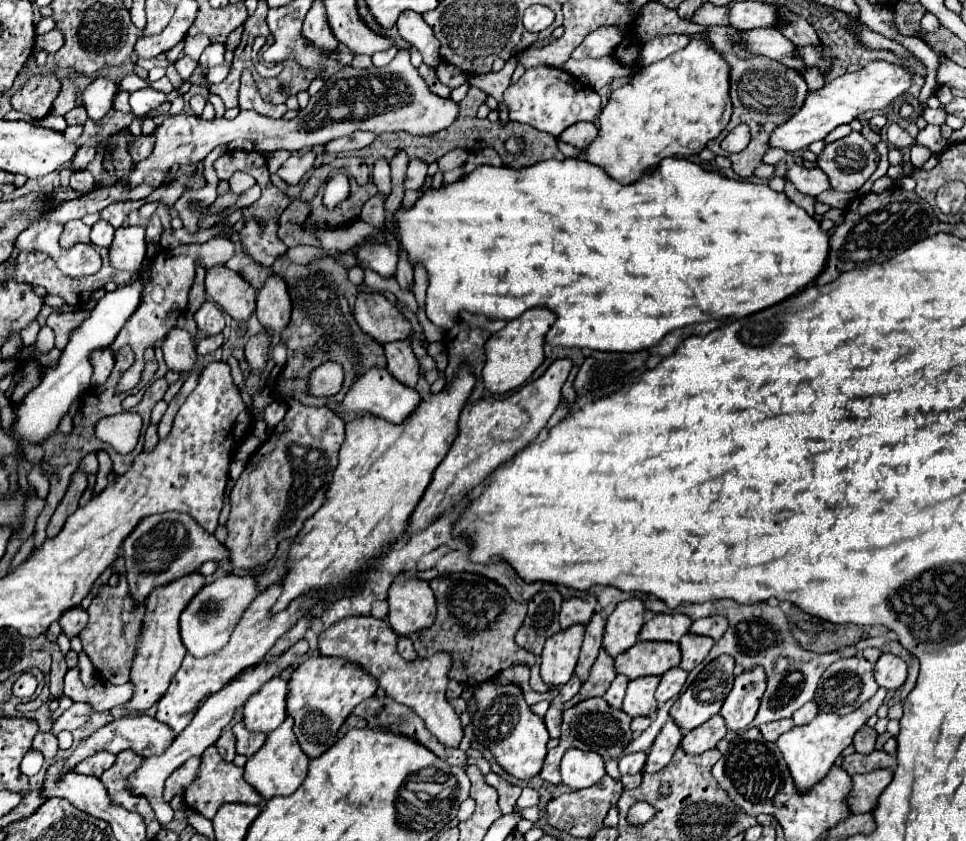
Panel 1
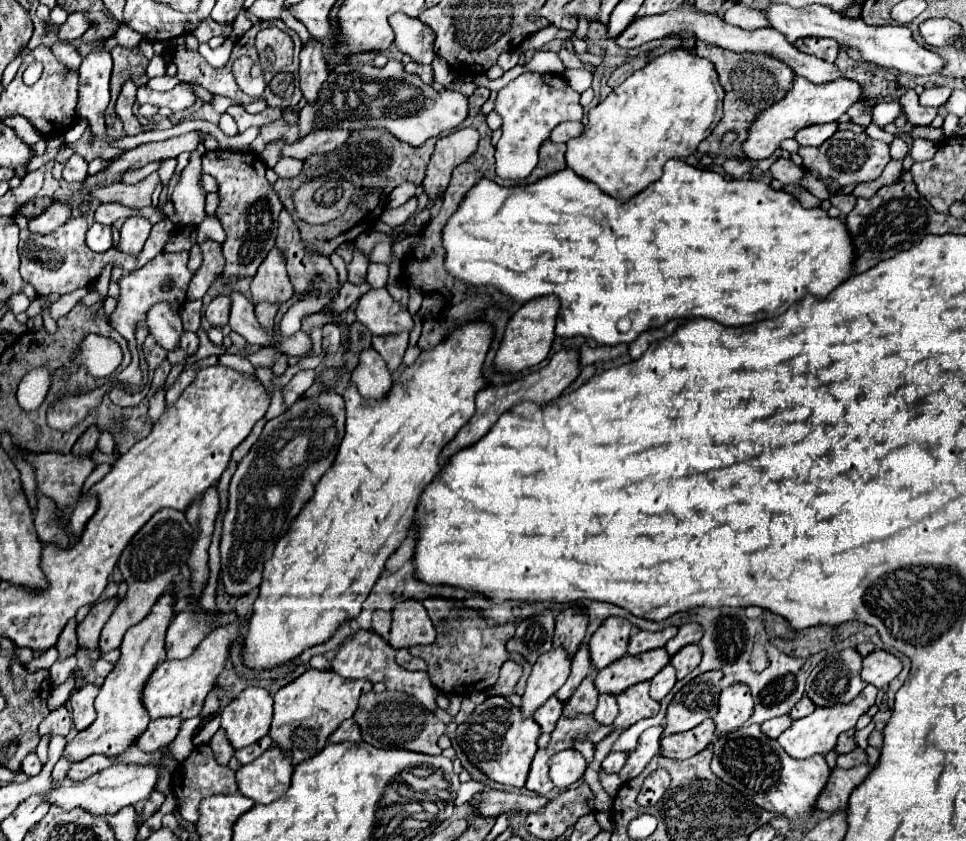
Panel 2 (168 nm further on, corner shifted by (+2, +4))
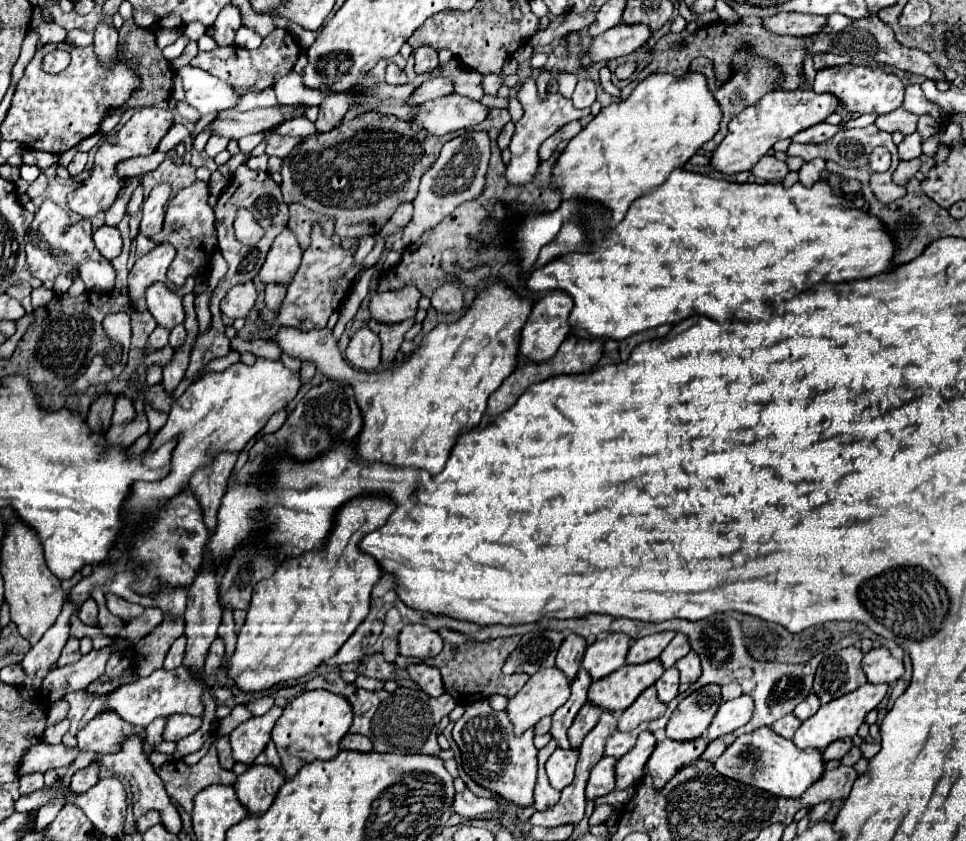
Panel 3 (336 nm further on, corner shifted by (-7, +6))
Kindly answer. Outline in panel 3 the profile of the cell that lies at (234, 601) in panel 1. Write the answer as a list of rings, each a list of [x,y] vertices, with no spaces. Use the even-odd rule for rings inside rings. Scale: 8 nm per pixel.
[[[181,636],[181,638],[177,638],[173,642],[173,646],[171,646],[171,650],[169,650],[169,654],[167,654],[165,662],[163,662],[163,668],[167,668],[167,670],[179,668],[181,662],[183,662],[183,654],[185,654],[185,638]]]

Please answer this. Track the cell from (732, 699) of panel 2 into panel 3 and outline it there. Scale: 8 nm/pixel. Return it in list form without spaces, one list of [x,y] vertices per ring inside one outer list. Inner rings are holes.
[[[739,696],[735,700],[723,702],[711,722],[711,726],[707,728],[707,736],[709,740],[715,740],[723,734],[735,732],[737,728],[745,726],[753,716],[753,698],[751,696]]]

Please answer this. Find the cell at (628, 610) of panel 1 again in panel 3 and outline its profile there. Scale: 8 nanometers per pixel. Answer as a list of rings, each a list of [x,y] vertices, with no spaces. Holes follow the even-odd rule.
[[[609,634],[585,650],[581,666],[587,670],[593,682],[601,680],[625,664],[627,650],[629,638],[625,634]]]

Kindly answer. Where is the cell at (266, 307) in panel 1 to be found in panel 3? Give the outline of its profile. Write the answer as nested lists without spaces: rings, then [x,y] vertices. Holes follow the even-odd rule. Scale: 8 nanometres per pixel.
[[[285,228],[275,238],[275,242],[265,258],[265,264],[259,272],[261,282],[263,284],[275,284],[275,282],[289,284],[293,280],[295,272],[299,270],[301,254],[303,254],[303,250],[299,248],[295,234],[291,234],[291,230]]]

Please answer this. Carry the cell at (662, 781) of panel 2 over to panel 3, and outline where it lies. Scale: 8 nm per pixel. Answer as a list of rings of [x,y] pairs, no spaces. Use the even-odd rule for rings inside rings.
[[[705,736],[693,742],[675,742],[675,740],[659,742],[647,760],[647,772],[651,774],[655,788],[661,790],[679,768],[695,762],[707,748],[707,742],[709,740]]]

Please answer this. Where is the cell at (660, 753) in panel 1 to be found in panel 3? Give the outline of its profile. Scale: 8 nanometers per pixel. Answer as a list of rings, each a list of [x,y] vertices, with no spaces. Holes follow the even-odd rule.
[[[649,732],[639,734],[637,744],[625,756],[621,756],[615,764],[615,790],[629,788],[635,780],[643,778],[645,762],[655,748],[655,736]]]

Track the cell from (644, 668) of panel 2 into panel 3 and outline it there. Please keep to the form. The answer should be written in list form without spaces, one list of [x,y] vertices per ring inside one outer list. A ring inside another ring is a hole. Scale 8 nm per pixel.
[[[659,660],[645,664],[625,664],[613,674],[593,682],[587,694],[587,702],[609,712],[623,712],[645,688],[653,686],[661,674],[663,668]]]

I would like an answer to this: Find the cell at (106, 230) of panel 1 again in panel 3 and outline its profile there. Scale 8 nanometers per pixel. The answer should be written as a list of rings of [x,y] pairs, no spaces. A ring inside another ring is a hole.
[[[101,226],[95,234],[93,234],[95,246],[101,252],[101,256],[105,260],[113,260],[121,254],[121,232],[115,226]]]

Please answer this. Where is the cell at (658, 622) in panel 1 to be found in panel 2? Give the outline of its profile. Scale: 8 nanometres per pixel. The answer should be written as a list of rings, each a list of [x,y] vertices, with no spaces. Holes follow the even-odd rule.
[[[668,626],[664,630],[658,632],[648,632],[648,630],[638,630],[638,634],[634,634],[630,638],[630,646],[628,646],[628,654],[642,654],[646,650],[654,650],[654,648],[662,648],[674,634],[678,632],[676,626]]]

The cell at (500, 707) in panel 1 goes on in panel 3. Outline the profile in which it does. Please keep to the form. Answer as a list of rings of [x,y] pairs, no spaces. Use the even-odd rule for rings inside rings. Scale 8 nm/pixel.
[[[477,700],[467,704],[465,714],[455,722],[453,740],[461,750],[463,770],[479,786],[519,808],[533,804],[533,786],[537,782],[537,748],[533,746],[533,730],[515,736],[505,710],[495,712],[487,700]]]

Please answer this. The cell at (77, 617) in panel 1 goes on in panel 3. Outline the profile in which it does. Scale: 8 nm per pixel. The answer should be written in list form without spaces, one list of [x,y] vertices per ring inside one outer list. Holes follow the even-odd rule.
[[[69,638],[67,644],[65,644],[65,648],[63,648],[63,652],[61,652],[61,656],[59,656],[59,660],[57,660],[57,666],[73,664],[73,662],[77,662],[79,658],[81,658],[81,654],[79,654],[79,640]]]

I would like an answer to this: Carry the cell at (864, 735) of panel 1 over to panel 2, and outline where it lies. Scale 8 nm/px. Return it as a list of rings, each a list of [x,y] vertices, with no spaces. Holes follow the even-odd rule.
[[[848,730],[846,734],[842,734],[842,736],[838,738],[838,744],[836,744],[836,752],[838,752],[838,754],[846,754],[846,752],[852,752],[852,750],[856,748],[854,732],[856,732],[856,730]]]

